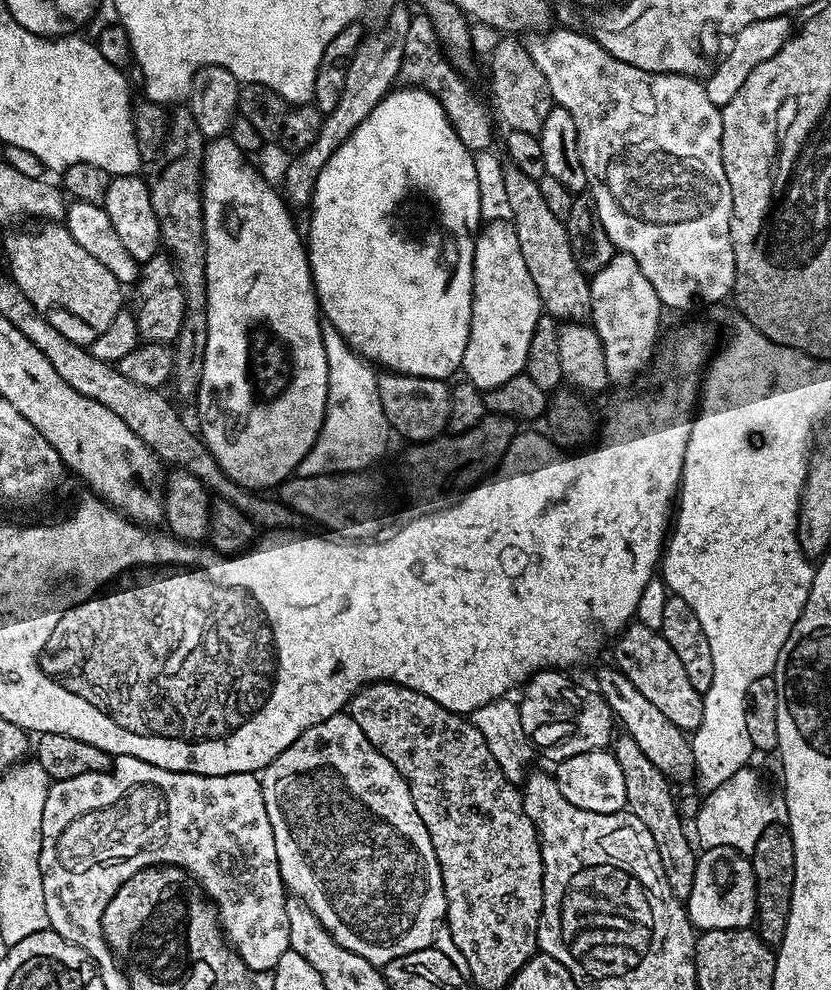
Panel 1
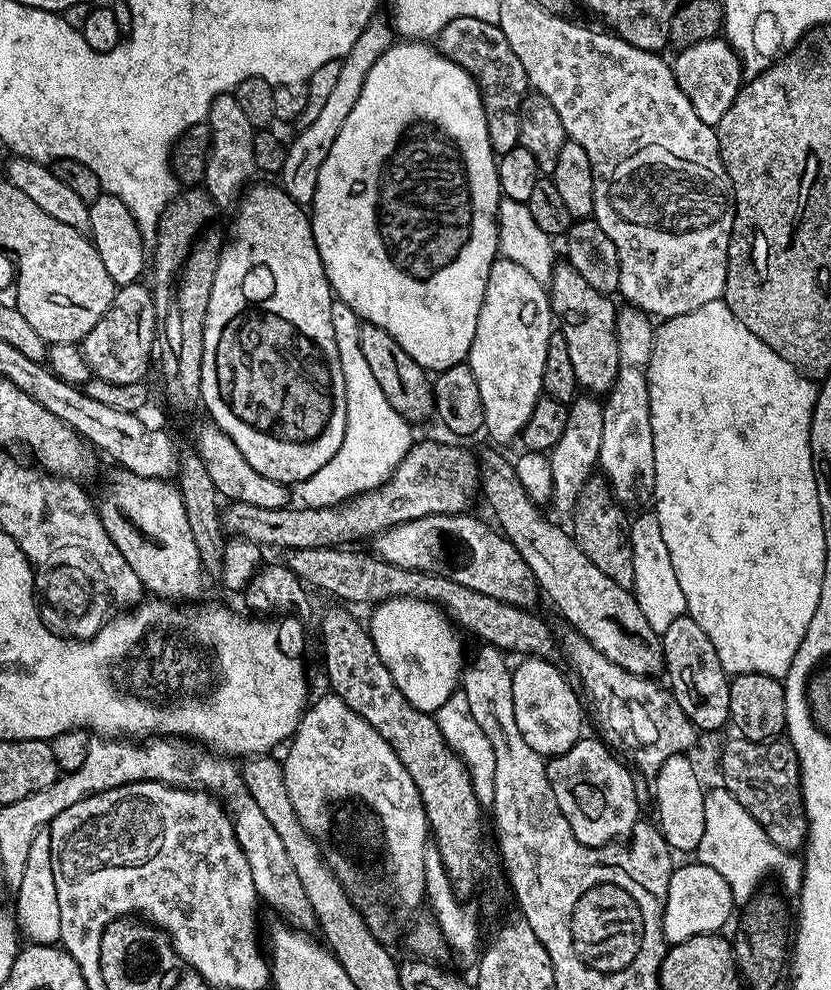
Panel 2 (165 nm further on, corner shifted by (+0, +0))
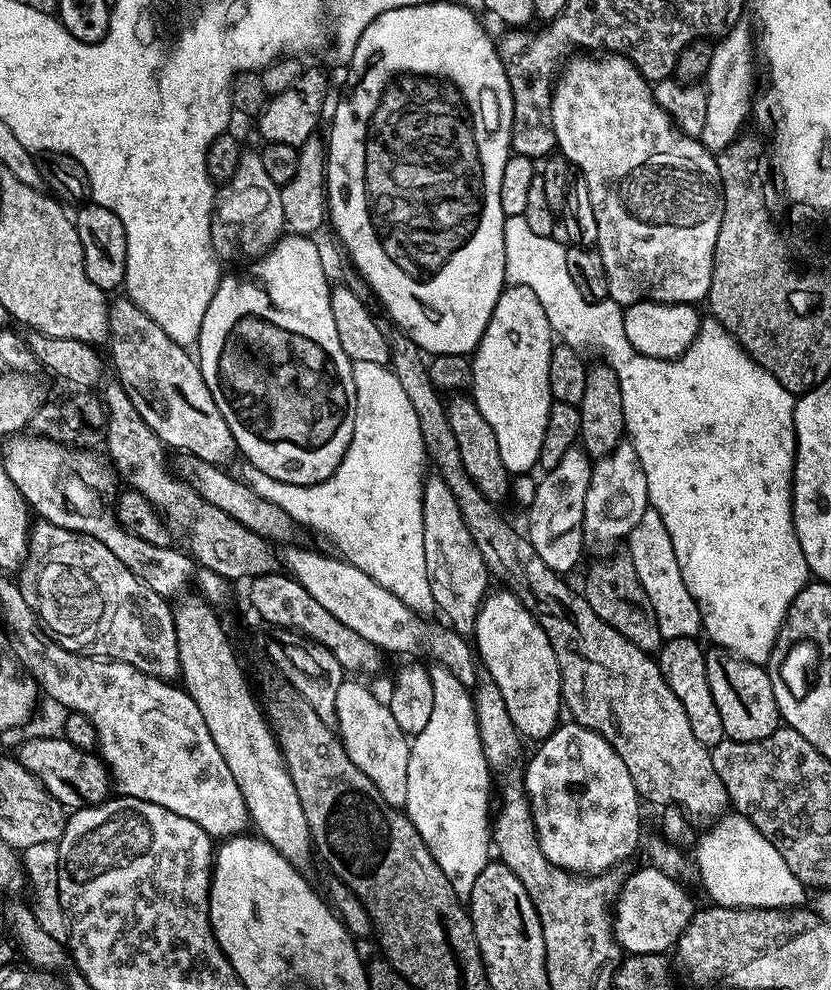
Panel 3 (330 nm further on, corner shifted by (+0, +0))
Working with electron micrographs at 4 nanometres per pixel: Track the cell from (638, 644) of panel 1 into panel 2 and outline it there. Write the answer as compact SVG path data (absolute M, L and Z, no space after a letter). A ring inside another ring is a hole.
M495 447L488 448L484 453L479 453L478 463L480 466L480 486L482 500L492 507L492 512L496 515L495 523L499 531L508 541L522 554L526 566L530 566L532 577L536 580L536 585L540 587L541 593L560 610L564 615L564 622L572 628L579 630L582 635L610 662L622 666L622 670L630 670L630 674L639 676L659 677L665 671L664 666L664 645L661 633L650 630L650 622L646 622L646 617L642 615L642 606L638 606L635 595L629 589L618 586L614 578L606 578L586 554L582 554L582 546L578 546L575 536L567 527L559 528L552 520L544 517L545 509L530 498L528 488L522 486L522 482L516 473L515 463L511 459L507 460Z

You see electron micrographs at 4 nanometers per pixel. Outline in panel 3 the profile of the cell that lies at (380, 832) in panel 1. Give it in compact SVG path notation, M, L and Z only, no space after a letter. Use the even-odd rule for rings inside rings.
M346 678L342 686L338 686L335 727L338 729L340 741L344 744L350 762L354 762L354 766L358 766L358 770L362 770L362 774L366 774L366 778L370 778L370 782L378 786L382 798L386 798L390 806L403 809L406 802L406 762L410 747L409 737L398 726L398 722L394 722L394 714L390 714L387 703L381 697L379 700L366 685L359 684L356 680L359 679Z

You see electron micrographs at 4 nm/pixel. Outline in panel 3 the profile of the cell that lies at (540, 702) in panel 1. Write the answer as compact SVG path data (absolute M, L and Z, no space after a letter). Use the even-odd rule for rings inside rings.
M506 588L491 591L480 605L472 631L479 661L490 674L491 683L502 691L511 721L521 737L542 742L560 724L563 709L561 670L557 655L536 616L517 593Z

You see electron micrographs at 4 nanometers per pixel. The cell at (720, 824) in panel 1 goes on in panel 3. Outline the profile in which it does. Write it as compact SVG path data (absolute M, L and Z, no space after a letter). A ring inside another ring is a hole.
M730 812L717 819L698 842L694 864L717 907L794 908L807 900L806 886L788 867L775 846L744 816Z

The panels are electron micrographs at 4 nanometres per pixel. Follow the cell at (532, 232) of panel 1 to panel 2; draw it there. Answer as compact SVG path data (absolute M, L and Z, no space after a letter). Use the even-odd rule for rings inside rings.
M567 262L557 263L552 270L550 299L552 315L558 321L558 330L566 338L574 378L578 378L580 388L588 394L611 392L618 378L618 304L615 304L615 299L591 289L586 279Z

